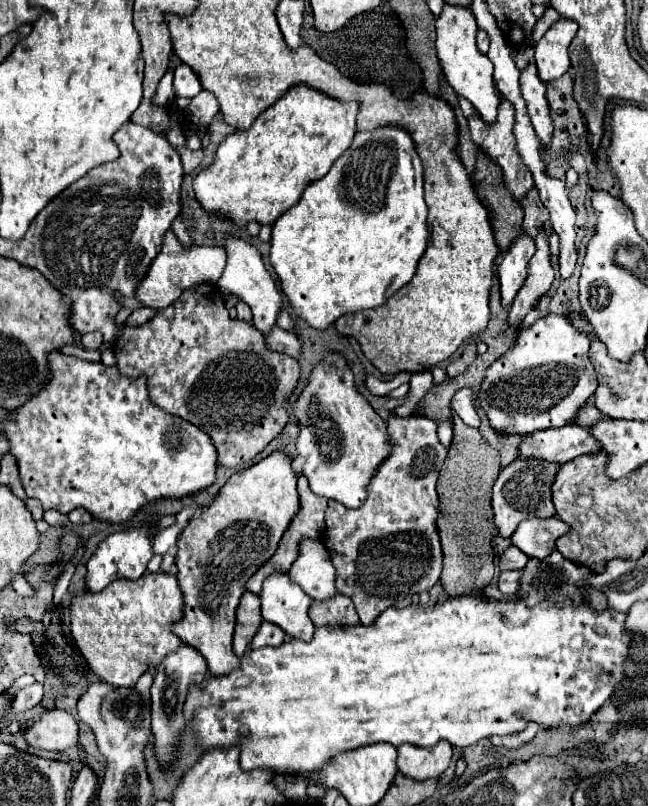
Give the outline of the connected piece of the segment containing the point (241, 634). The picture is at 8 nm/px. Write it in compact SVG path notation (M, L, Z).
M244 593L244 599L240 599L240 607L236 609L236 631L234 631L234 653L238 657L244 655L248 649L252 637L256 635L258 627L262 623L260 613L260 597L254 593Z

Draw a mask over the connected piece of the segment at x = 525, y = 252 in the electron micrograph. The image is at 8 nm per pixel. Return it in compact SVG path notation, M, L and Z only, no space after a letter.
M522 233L500 257L498 281L502 307L510 307L512 299L524 285L524 279L528 277L528 261L532 259L532 255L534 255L534 239Z

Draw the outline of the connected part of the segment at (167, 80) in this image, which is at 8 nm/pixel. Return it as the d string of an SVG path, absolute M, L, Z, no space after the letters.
M170 69L164 77L162 77L162 81L160 81L160 85L158 85L158 91L156 91L156 103L158 105L168 105L172 99L174 99L174 87L172 87L172 75L174 75L174 71Z

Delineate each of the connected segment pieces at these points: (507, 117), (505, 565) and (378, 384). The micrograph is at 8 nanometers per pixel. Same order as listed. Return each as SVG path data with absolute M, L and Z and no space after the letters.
M502 99L500 103L500 111L498 111L498 119L494 125L486 125L478 113L474 113L470 117L470 135L472 135L472 141L490 157L494 159L500 169L502 169L502 175L504 175L504 183L508 187L508 191L514 195L516 201L522 201L528 191L534 187L534 179L532 179L532 173L528 171L528 167L522 163L518 151L516 151L516 141L514 141L514 133L512 133L512 127L514 127L514 107Z
M510 545L504 553L502 553L502 557L500 557L500 569L502 571L506 571L506 569L524 569L526 567L526 563L528 563L528 555L526 553L522 553L518 547L514 547L514 545Z
M366 371L366 389L372 393L372 395L386 395L386 393L390 393L392 389L396 389L396 387L400 387L402 383L408 383L410 381L410 373L408 371L402 371L402 373L398 373L394 379L390 379L390 381L380 381L380 379L376 379L374 375L370 375L368 371Z

